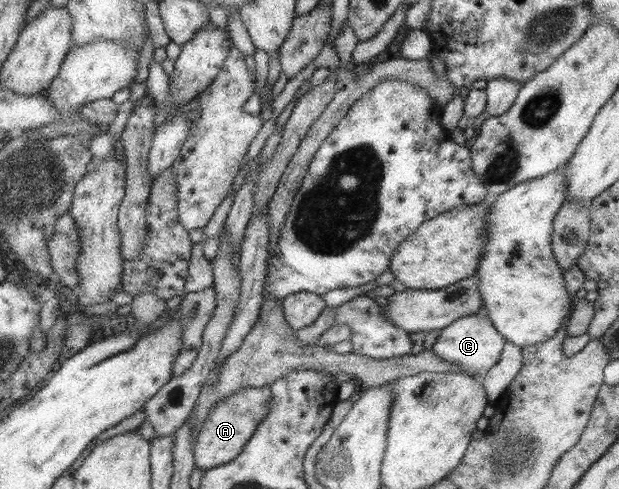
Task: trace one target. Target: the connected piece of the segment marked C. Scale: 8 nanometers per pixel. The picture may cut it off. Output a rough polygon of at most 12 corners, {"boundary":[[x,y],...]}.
{"boundary":[[481,312],[442,328],[431,349],[480,379],[506,340]]}

